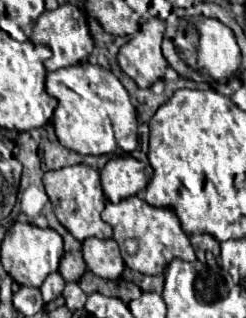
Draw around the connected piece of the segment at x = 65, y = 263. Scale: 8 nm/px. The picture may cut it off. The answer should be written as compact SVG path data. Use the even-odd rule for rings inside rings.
M73 250L73 252L63 254L59 274L63 276L65 282L79 282L79 278L85 274L85 270L87 270L87 264L85 264L81 252Z

